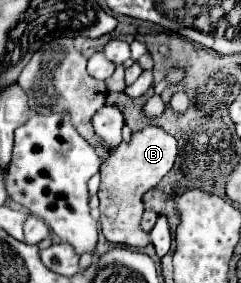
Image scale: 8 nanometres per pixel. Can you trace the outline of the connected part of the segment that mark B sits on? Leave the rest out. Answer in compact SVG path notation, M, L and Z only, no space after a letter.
M148 126L132 134L132 142L130 144L122 142L114 152L98 152L98 156L104 160L100 168L102 182L98 188L100 226L108 242L122 244L134 250L140 250L150 244L148 234L140 228L140 220L144 214L142 196L172 170L176 154L178 154L176 138L158 126Z

